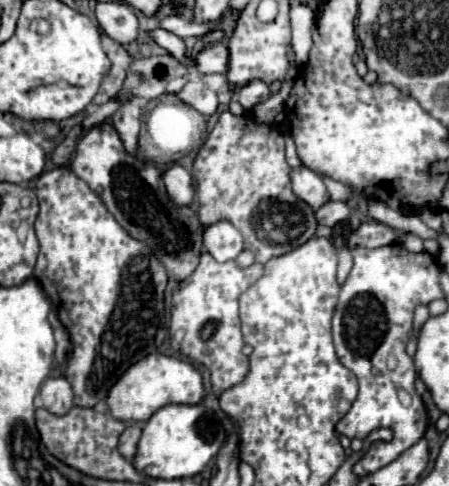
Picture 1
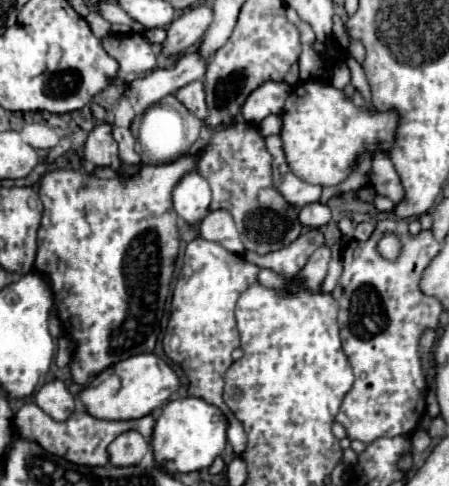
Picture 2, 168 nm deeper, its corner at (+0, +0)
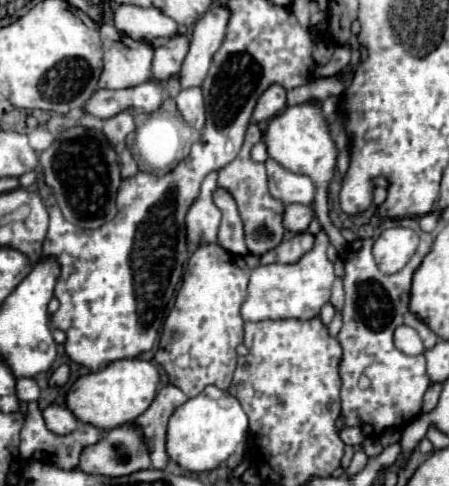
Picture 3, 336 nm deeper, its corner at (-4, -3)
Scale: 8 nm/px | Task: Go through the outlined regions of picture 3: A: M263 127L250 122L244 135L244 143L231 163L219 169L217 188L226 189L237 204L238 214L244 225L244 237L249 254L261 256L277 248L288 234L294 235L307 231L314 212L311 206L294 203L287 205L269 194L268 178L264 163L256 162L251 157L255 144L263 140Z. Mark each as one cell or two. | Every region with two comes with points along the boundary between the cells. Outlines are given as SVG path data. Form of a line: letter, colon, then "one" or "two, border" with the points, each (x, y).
A: two, border (286, 206), (282, 222), (287, 234)

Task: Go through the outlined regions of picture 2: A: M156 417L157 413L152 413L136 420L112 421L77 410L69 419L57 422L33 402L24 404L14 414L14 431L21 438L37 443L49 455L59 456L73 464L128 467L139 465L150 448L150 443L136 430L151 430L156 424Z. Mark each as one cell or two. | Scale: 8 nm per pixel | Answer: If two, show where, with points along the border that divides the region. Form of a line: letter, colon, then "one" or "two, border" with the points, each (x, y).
A: two, border (135, 431), (128, 429), (119, 433), (106, 446), (105, 452), (108, 456), (109, 464)

